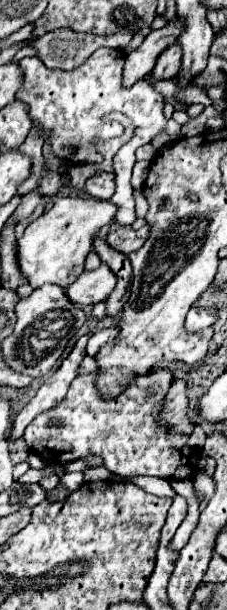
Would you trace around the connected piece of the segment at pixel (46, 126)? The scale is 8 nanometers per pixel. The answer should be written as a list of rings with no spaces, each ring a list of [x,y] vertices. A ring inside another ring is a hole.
[[[102,48],[96,50],[82,66],[76,70],[46,70],[38,58],[22,58],[20,68],[24,72],[24,82],[16,92],[16,100],[28,104],[28,116],[32,126],[42,130],[44,142],[50,142],[52,152],[56,158],[66,160],[70,164],[100,163],[102,154],[96,152],[94,140],[96,138],[114,138],[122,134],[122,126],[116,122],[116,128],[108,128],[102,118],[110,112],[126,114],[136,130],[130,142],[126,142],[114,156],[114,174],[116,174],[116,192],[112,202],[118,206],[116,220],[122,226],[130,226],[136,220],[134,214],[134,196],[132,196],[132,166],[134,166],[134,152],[138,146],[150,142],[152,136],[158,132],[166,132],[175,141],[182,138],[181,125],[174,120],[166,120],[162,114],[164,98],[156,92],[148,82],[138,82],[130,90],[122,90],[122,62],[124,56],[120,50]]]

